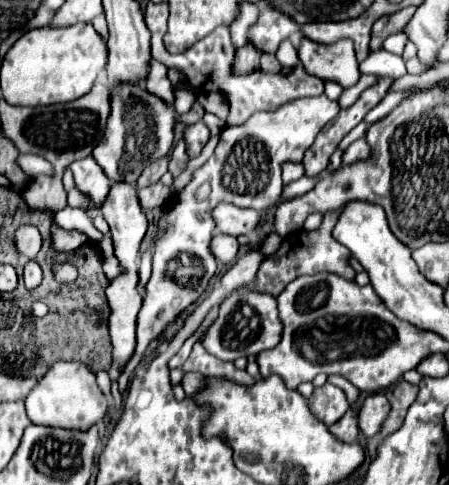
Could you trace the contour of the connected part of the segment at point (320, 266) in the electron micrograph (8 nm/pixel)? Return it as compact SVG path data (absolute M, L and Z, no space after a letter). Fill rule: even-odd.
M333 210L333 212L327 212L323 216L323 224L313 230L313 232L295 232L291 236L287 236L281 244L281 248L267 256L267 260L259 266L259 272L255 276L255 280L251 282L251 288L253 290L259 290L259 292L271 292L273 296L279 296L281 288L285 288L291 280L295 280L297 276L301 274L315 274L315 272L333 272L333 274L339 274L339 276L345 276L347 280L353 280L355 278L355 270L349 266L347 258L349 258L349 252L343 244L335 242L333 236L331 236L331 230L333 230L333 224L339 216L339 210Z

